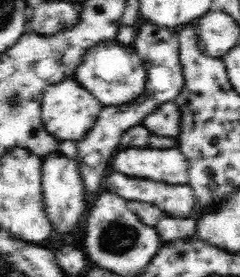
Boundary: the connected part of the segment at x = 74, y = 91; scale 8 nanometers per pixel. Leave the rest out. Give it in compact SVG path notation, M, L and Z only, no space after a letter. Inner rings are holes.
M74 77L64 79L57 85L48 87L42 99L42 121L44 129L50 135L61 141L80 141L96 123L96 117L102 109L102 103L98 99L94 99L92 95L88 95L88 91L84 91L84 87L80 86Z

